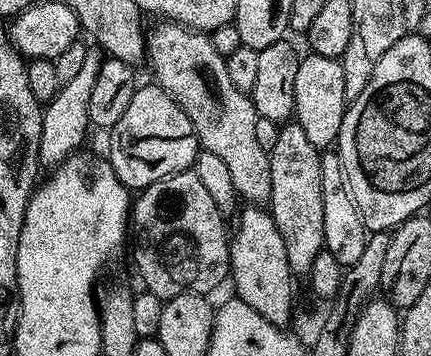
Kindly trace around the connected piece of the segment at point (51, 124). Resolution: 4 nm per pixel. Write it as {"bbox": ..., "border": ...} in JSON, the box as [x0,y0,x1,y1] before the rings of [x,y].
{"bbox":[39,49,104,168],"border":[[[88,49],[77,77],[62,83],[59,92],[43,107],[39,161],[44,168],[58,167],[86,144],[83,142],[87,139],[87,127],[92,126],[89,117],[89,100],[93,98],[93,85],[97,85],[97,73],[103,61],[104,56],[98,50]]]}

